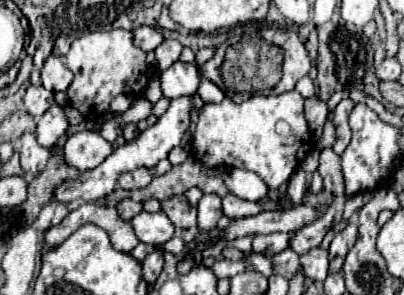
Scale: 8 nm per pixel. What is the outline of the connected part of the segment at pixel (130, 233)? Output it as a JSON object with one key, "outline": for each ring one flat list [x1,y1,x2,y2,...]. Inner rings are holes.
{"outline":[[84,203,78,209,70,211,58,225,54,225,46,231,46,235,44,235,46,247,60,245,84,223,94,223,94,225,102,227,108,233,114,249,118,249,118,251,130,253,140,243,132,225,118,215,116,207,98,205,98,203]]}

